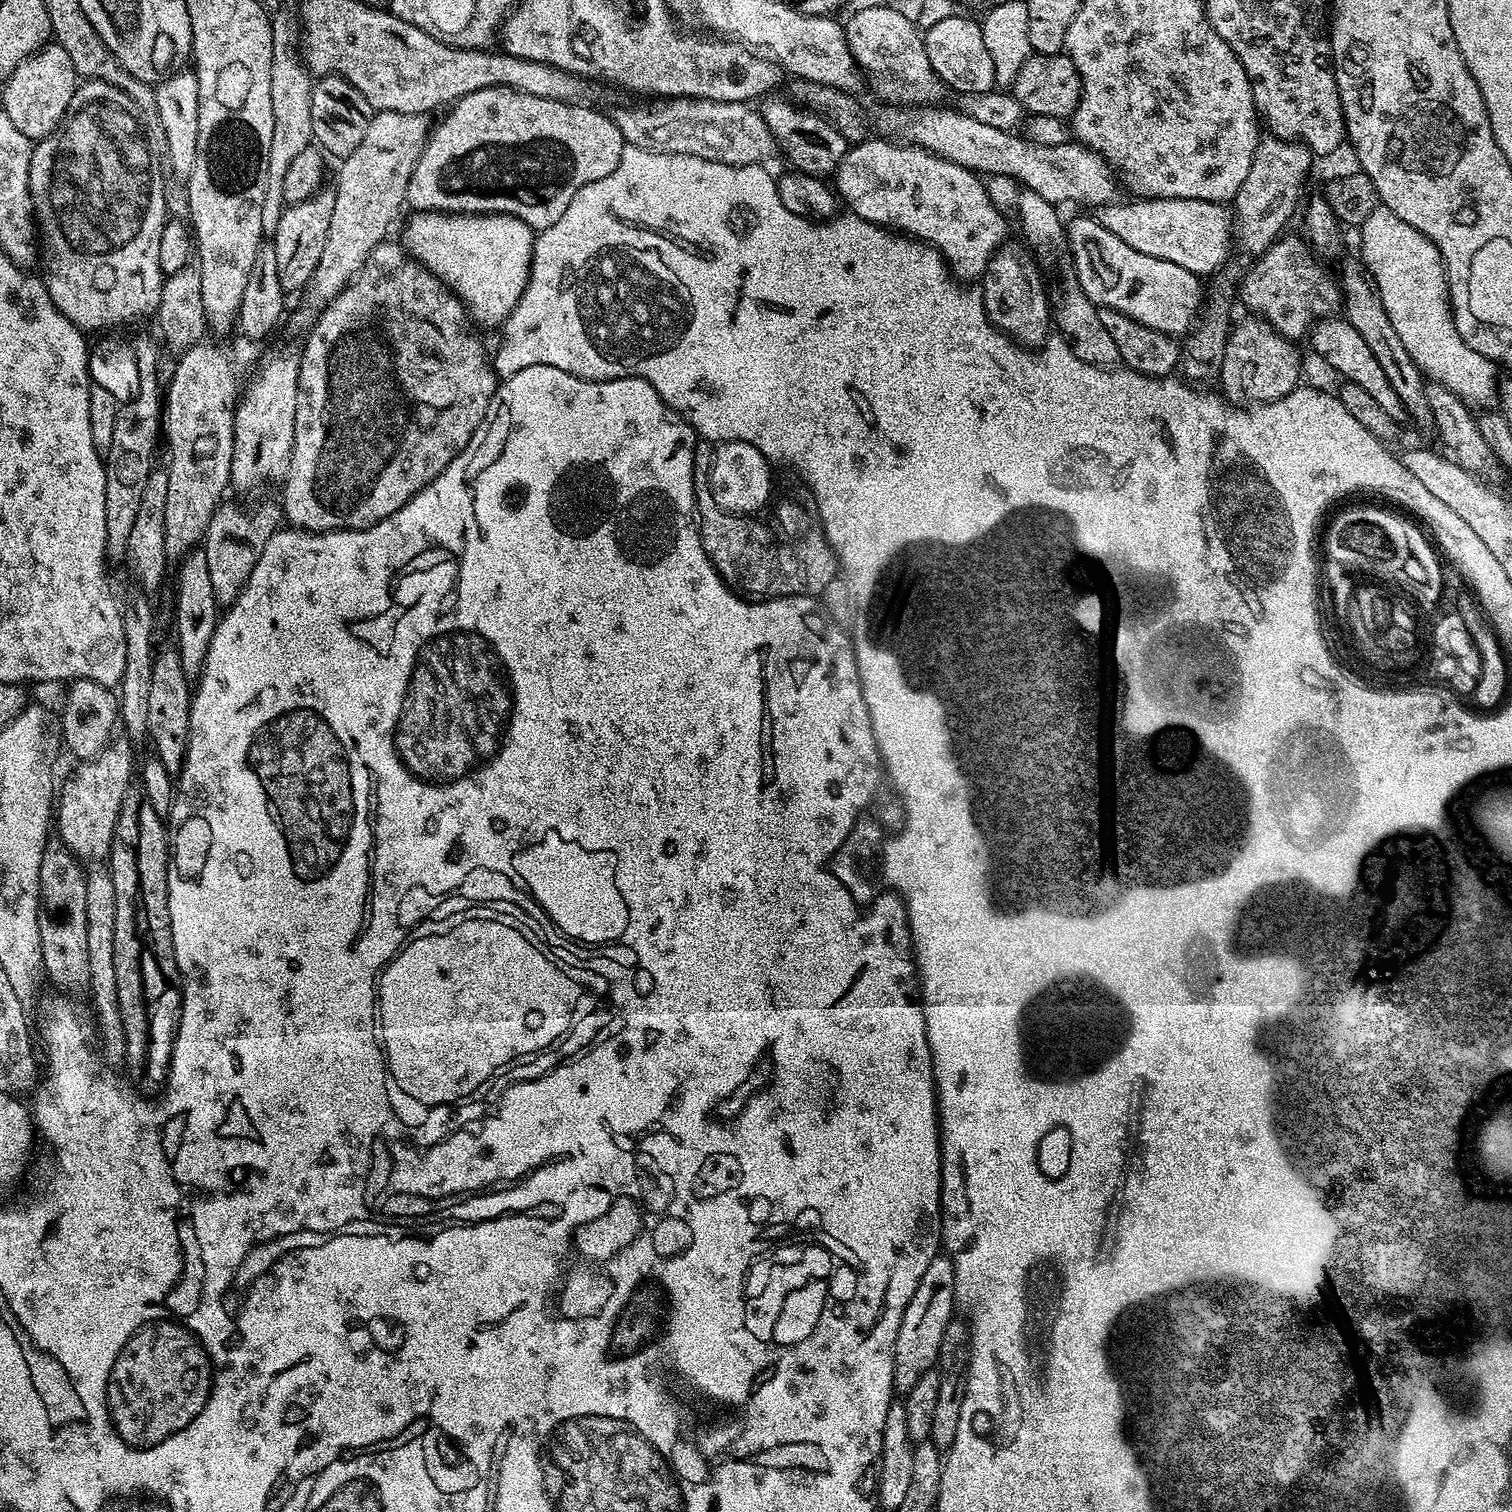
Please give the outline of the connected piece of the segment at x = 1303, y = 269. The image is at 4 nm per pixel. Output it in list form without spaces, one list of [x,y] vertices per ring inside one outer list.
[[[1281,235],[1253,263],[1256,265],[1244,277],[1239,277],[1238,300],[1239,303],[1248,304],[1252,311],[1249,313],[1267,320],[1283,336],[1296,342],[1299,336],[1309,335],[1318,318],[1327,317],[1331,313],[1328,311],[1332,308],[1332,300],[1328,296],[1339,297],[1341,290],[1337,277],[1333,273],[1331,276],[1322,265],[1316,264],[1312,257],[1313,245],[1303,235],[1288,235]]]

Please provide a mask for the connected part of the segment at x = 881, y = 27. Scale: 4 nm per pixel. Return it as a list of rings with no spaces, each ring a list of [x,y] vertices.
[[[890,4],[856,11],[845,21],[847,44],[861,71],[876,76],[875,92],[892,106],[922,106],[931,103],[940,87],[919,27],[896,11]]]

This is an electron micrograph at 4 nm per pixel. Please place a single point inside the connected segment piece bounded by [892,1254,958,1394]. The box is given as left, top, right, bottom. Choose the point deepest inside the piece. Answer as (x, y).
(916, 1349)

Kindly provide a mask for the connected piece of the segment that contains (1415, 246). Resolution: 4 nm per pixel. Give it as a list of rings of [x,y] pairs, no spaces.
[[[1383,206],[1374,209],[1370,218],[1359,225],[1358,232],[1359,259],[1372,277],[1376,293],[1386,302],[1394,330],[1412,328],[1410,358],[1428,356],[1428,360],[1432,360],[1432,373],[1427,379],[1432,381],[1440,376],[1442,386],[1460,384],[1458,398],[1462,398],[1465,404],[1480,410],[1495,405],[1498,400],[1497,365],[1462,342],[1462,334],[1458,334],[1452,317],[1452,303],[1448,300],[1448,276],[1444,273],[1444,260],[1436,244],[1414,230],[1410,222],[1402,222],[1398,214]]]

